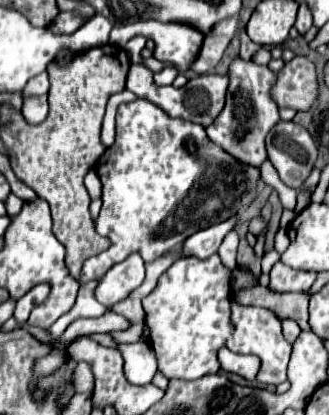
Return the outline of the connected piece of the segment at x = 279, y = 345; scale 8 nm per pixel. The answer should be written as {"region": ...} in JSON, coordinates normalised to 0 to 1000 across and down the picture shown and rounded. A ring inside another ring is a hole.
{"region":[[[708,730],[708,783],[714,783],[714,798],[690,817],[684,836],[714,851],[775,851],[793,865],[793,894],[781,904],[781,918],[805,928],[848,928],[872,918],[872,875],[884,855],[884,831],[860,817],[848,769],[818,745],[733,740]]]}

